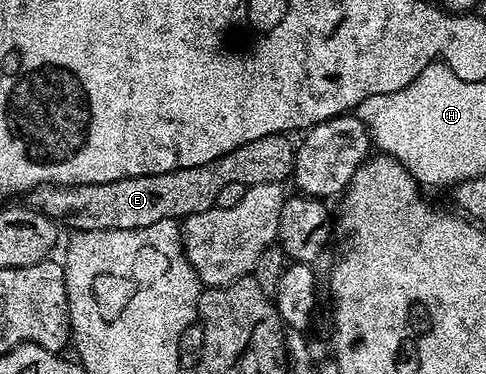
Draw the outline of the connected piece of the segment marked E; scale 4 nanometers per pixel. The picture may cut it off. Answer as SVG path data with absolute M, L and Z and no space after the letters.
M270 134L262 138L254 138L254 142L246 142L246 146L238 146L230 150L230 154L222 154L222 158L214 158L214 162L206 162L202 166L175 168L162 174L146 174L134 178L122 178L118 182L105 184L43 184L27 193L26 204L29 208L37 208L51 220L66 223L76 232L93 232L94 230L138 230L142 226L154 226L154 222L163 220L183 221L186 216L202 214L216 207L219 192L230 182L242 182L245 188L253 188L259 184L284 184L291 177L296 165L296 144L287 135Z

